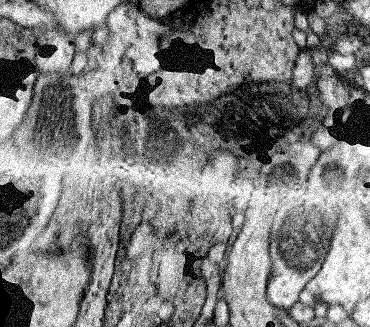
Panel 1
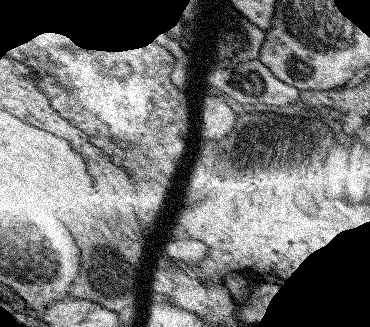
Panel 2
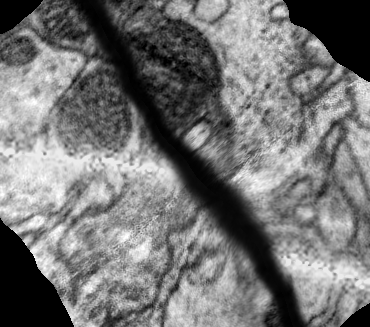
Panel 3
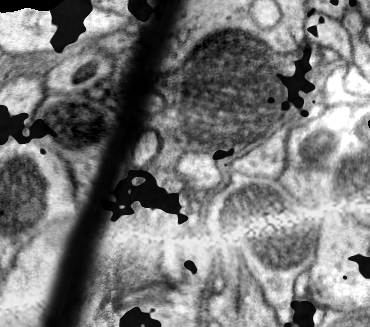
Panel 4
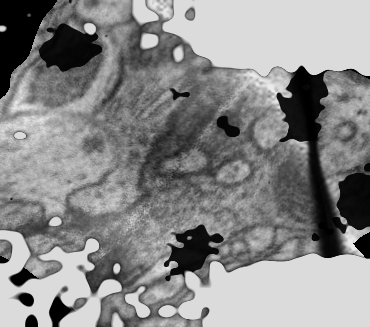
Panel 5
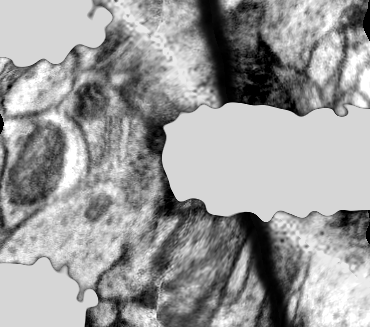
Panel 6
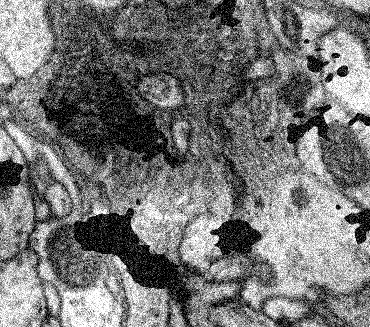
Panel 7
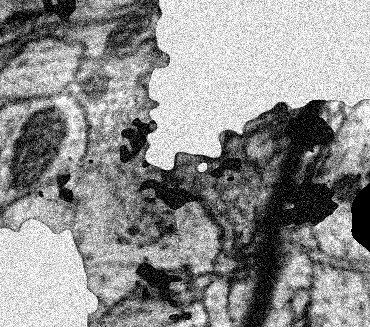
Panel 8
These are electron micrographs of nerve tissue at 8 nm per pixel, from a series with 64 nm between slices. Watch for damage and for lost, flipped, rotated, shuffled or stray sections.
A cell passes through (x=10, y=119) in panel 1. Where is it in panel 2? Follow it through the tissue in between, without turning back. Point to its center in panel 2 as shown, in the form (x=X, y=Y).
(x=82, y=317)

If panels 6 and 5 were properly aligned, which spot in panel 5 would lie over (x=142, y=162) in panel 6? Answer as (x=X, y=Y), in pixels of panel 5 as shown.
(x=156, y=129)

